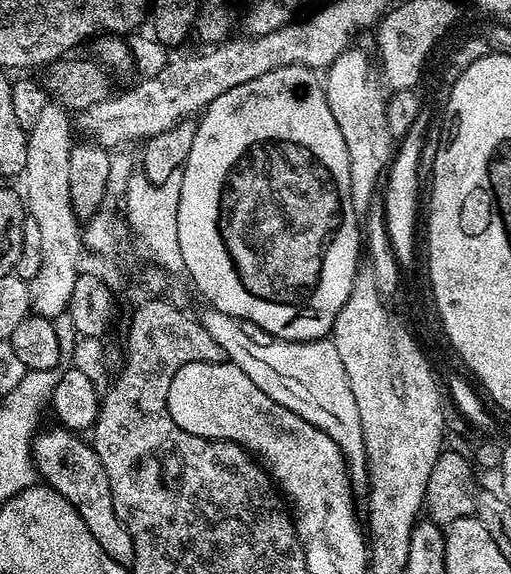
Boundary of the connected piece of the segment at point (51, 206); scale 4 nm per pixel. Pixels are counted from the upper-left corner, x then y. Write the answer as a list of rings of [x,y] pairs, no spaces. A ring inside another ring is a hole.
[[[47,100],[44,109],[40,111],[40,117],[36,124],[26,135],[28,144],[28,160],[26,168],[22,171],[21,181],[26,181],[24,189],[24,201],[28,211],[29,221],[40,224],[40,252],[42,263],[36,271],[36,276],[28,279],[30,284],[30,309],[42,318],[58,320],[65,315],[70,308],[70,297],[72,287],[76,285],[80,273],[78,261],[84,255],[84,243],[80,231],[80,219],[74,214],[70,193],[68,192],[68,160],[70,159],[70,148],[72,145],[72,118],[65,106],[53,100]]]

